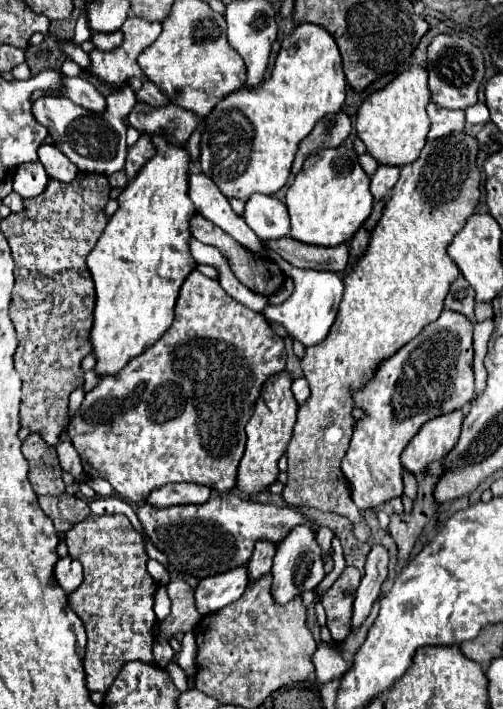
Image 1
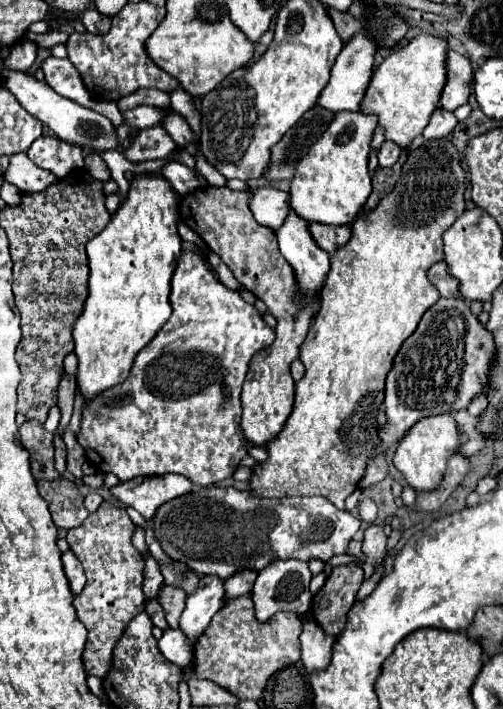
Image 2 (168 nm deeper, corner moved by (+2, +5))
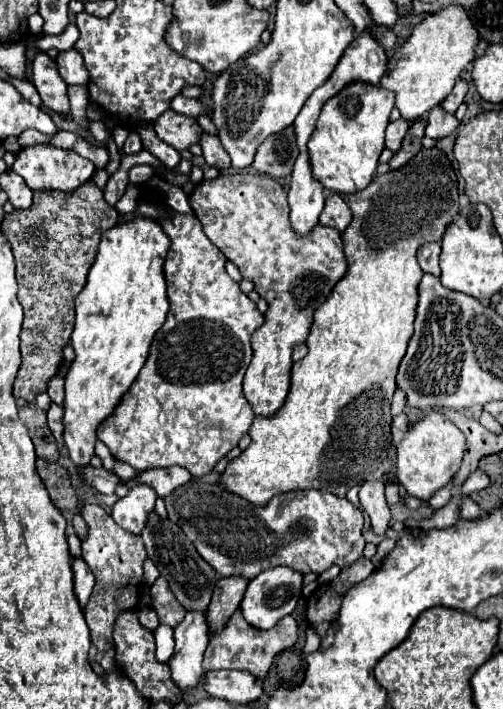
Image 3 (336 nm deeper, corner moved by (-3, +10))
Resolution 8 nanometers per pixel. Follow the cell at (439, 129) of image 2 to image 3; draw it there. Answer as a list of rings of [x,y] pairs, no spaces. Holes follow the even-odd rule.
[[[435,106],[427,118],[427,130],[425,130],[425,136],[433,138],[433,140],[439,140],[439,138],[445,138],[449,136],[457,126],[459,126],[459,120],[455,118],[455,114],[449,114],[445,112],[441,106]]]

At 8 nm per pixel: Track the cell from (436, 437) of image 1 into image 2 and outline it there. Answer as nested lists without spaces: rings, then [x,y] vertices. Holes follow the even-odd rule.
[[[450,413],[436,415],[436,417],[424,417],[404,435],[400,445],[396,447],[396,455],[392,463],[404,475],[406,483],[412,485],[416,491],[430,491],[440,483],[446,463],[450,455],[456,451],[458,437],[460,437],[458,425]]]

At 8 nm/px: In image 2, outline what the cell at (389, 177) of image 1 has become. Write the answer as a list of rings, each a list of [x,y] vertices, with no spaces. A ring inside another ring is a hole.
[[[384,141],[382,147],[380,147],[380,151],[378,151],[380,167],[382,167],[382,169],[390,169],[392,165],[396,165],[400,153],[402,153],[402,149],[400,149],[398,145],[394,145],[394,143],[390,143],[390,141]]]

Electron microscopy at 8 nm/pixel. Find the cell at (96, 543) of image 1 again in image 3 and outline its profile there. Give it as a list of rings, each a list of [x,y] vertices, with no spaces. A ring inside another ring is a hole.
[[[85,504],[81,508],[85,522],[89,524],[89,536],[83,540],[83,560],[95,574],[95,588],[85,606],[85,620],[91,630],[91,642],[99,652],[107,652],[113,646],[111,630],[119,612],[133,610],[137,606],[139,582],[143,582],[143,562],[147,558],[143,540],[117,526],[101,506]]]

